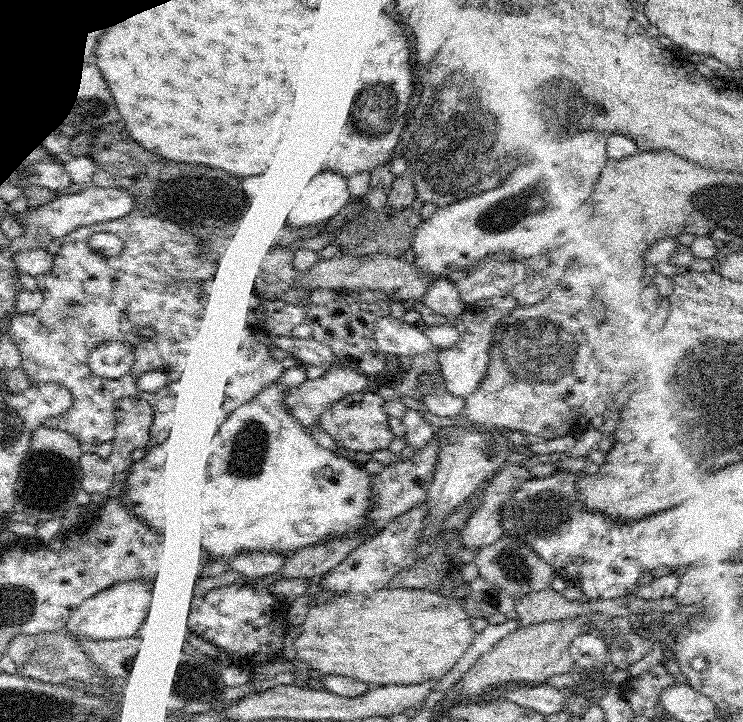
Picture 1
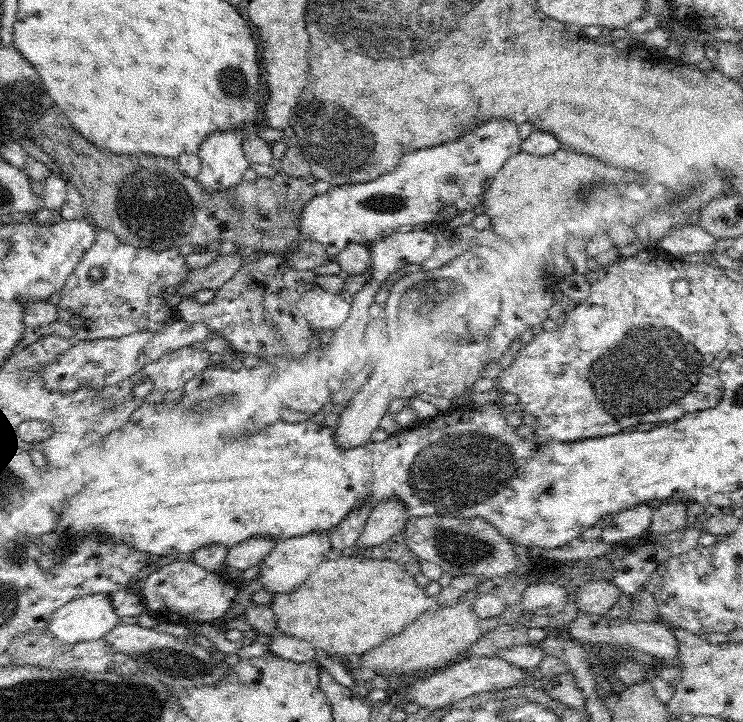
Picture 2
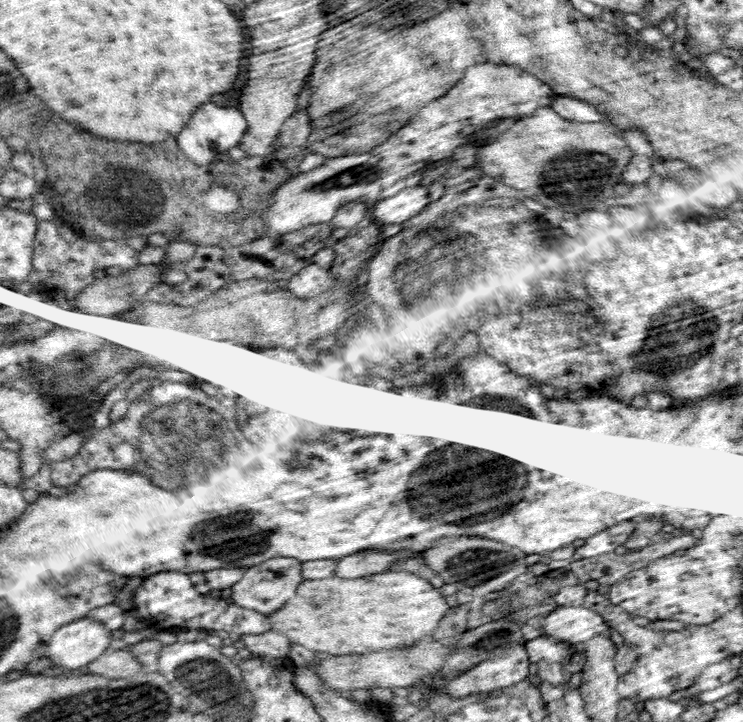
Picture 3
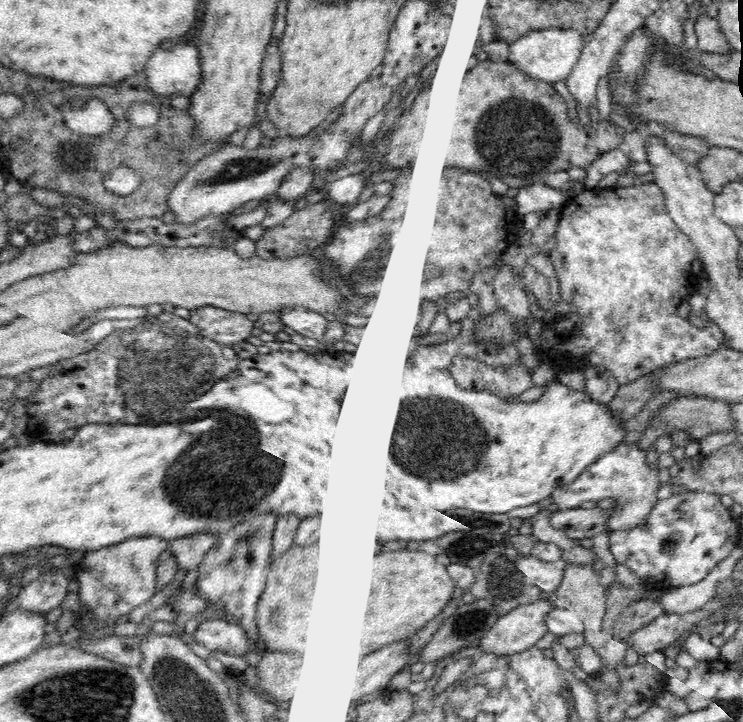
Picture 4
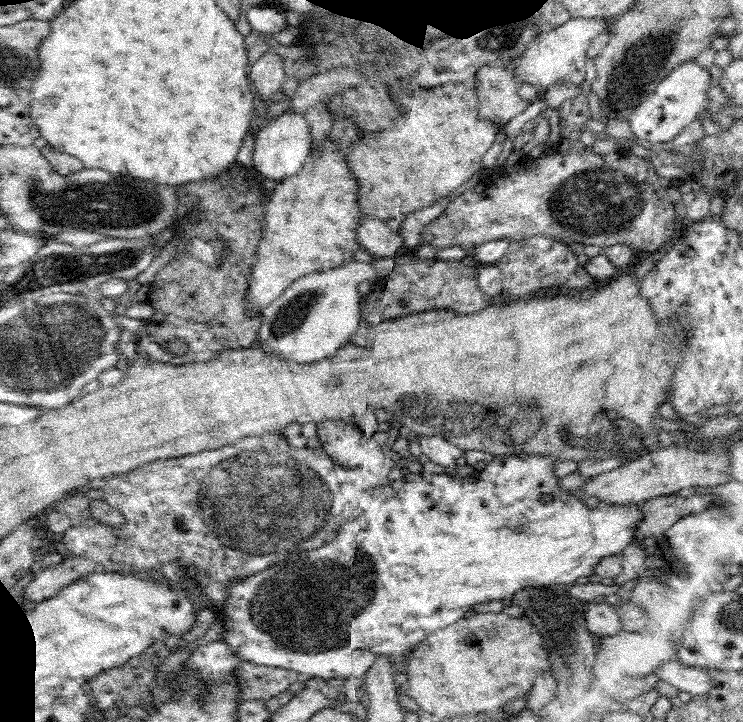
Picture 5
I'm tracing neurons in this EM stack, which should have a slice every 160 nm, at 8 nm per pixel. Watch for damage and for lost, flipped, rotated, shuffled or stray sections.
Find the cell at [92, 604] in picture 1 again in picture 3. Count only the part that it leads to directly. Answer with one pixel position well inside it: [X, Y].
[76, 645]

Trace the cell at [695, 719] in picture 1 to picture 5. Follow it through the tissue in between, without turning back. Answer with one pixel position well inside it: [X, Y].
[603, 621]

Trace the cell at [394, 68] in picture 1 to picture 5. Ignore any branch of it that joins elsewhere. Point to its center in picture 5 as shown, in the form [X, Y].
[155, 81]

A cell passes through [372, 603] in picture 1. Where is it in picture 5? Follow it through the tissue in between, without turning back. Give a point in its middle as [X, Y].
[478, 664]

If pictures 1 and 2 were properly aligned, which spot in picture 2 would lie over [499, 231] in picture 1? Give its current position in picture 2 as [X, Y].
[411, 211]

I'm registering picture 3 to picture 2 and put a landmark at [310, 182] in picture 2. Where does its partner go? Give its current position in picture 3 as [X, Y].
[310, 165]

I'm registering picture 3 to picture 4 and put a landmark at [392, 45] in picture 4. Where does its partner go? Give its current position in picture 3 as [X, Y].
[460, 71]

